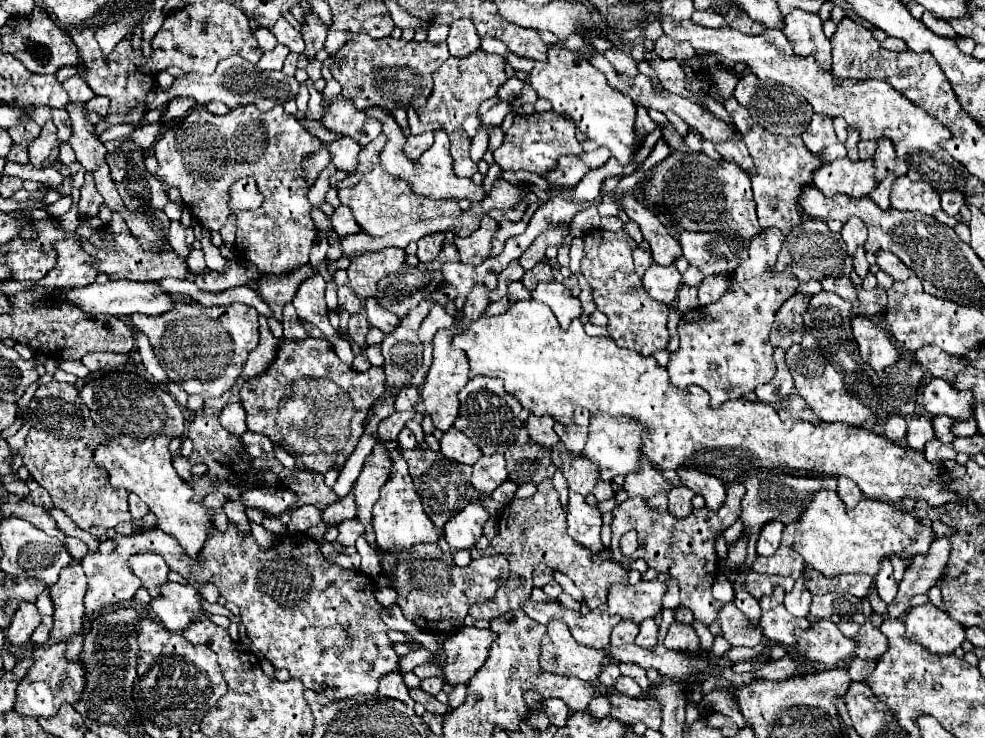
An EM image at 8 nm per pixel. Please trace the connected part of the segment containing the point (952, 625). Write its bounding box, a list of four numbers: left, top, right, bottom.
[904,604,966,654]

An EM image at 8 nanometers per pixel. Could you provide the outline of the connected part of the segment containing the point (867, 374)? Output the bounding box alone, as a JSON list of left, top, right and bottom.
[786,292,884,426]

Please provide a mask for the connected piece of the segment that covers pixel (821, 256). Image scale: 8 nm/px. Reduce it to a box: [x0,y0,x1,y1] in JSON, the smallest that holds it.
[774,220,854,282]

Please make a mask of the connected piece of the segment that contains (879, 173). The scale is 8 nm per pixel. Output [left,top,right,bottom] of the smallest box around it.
[874,138,908,182]

